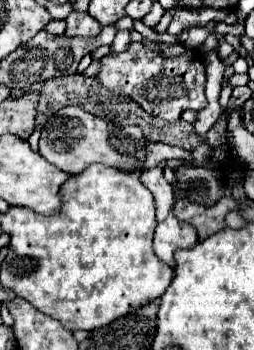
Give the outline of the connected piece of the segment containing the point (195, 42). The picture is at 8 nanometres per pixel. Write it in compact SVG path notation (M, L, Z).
M209 22L203 28L201 26L189 26L179 34L179 42L187 48L199 48L205 42L205 38L215 32L215 26L217 26L217 22Z

